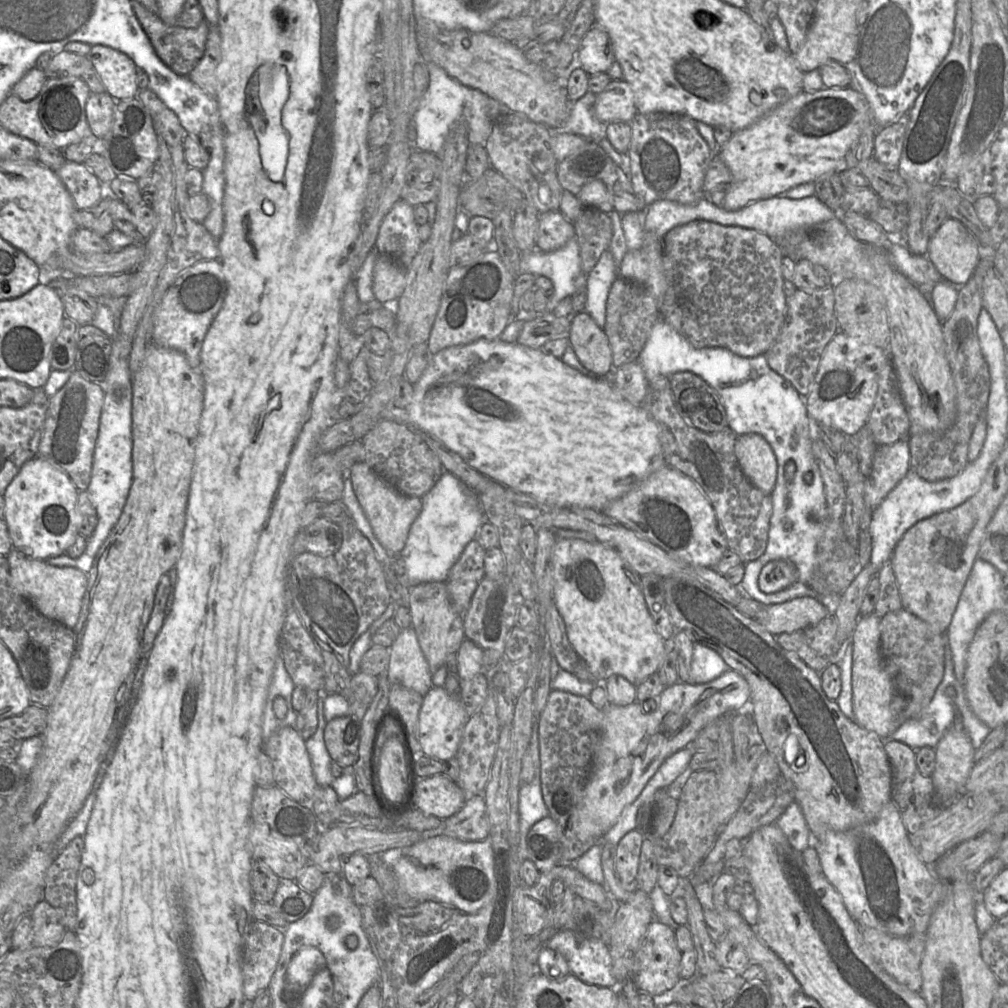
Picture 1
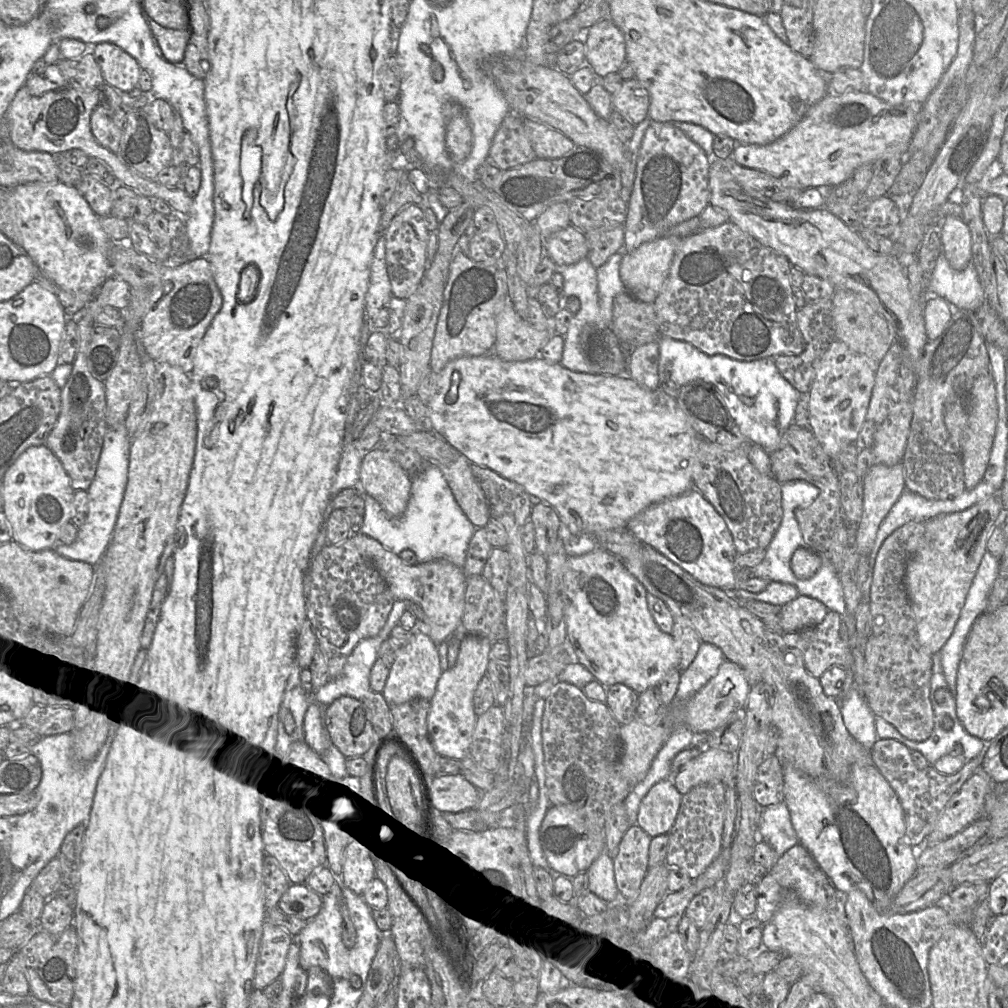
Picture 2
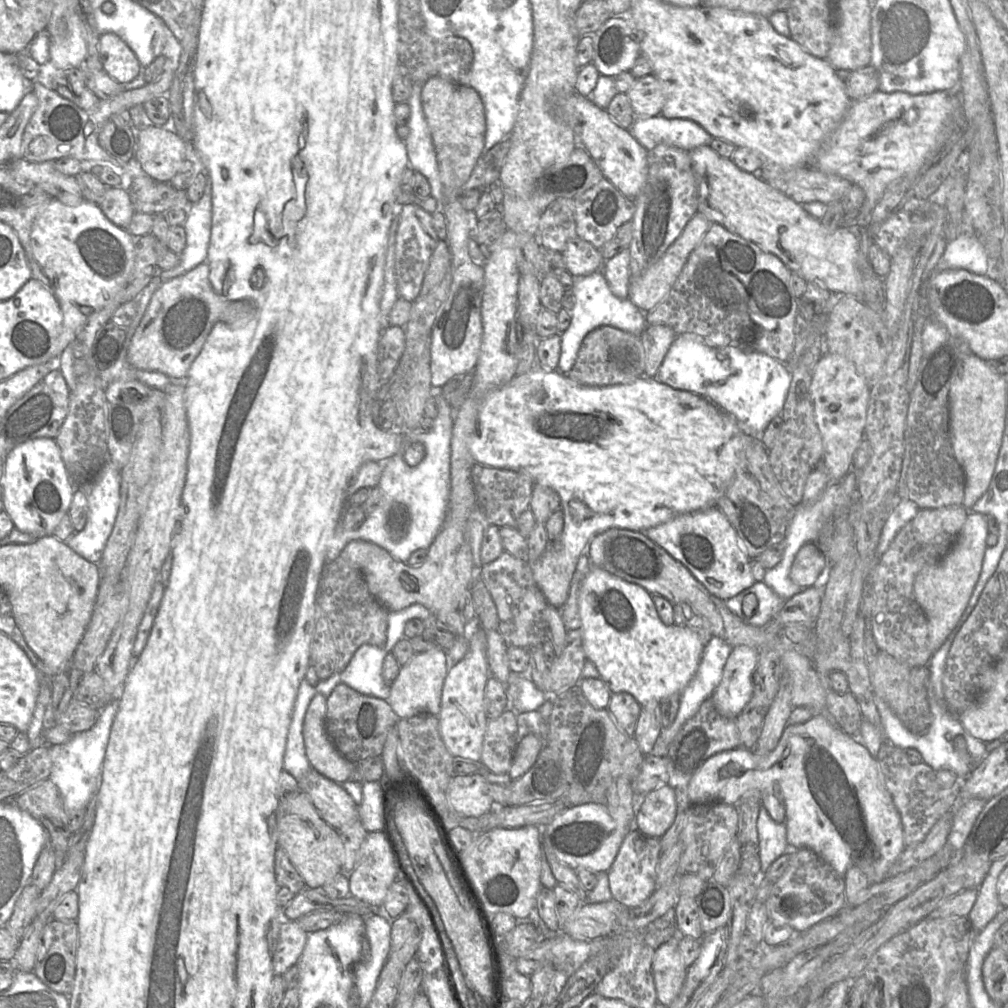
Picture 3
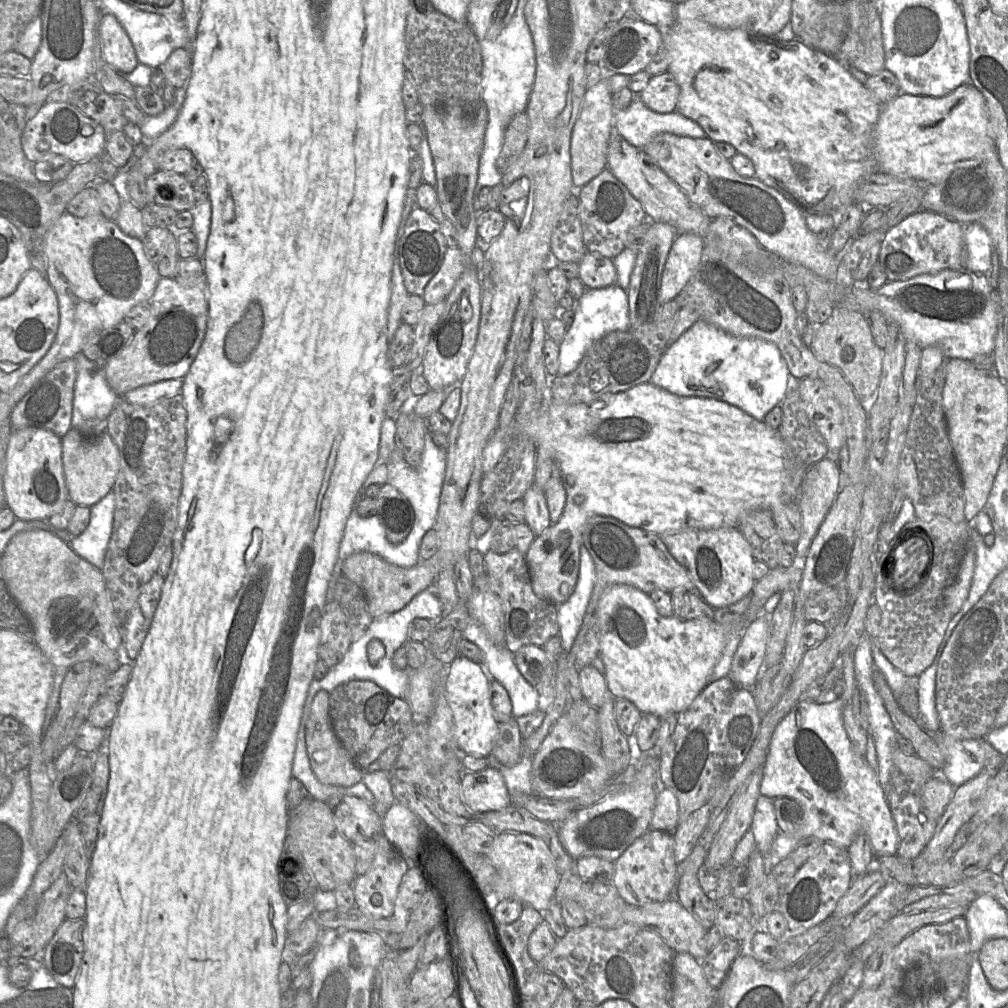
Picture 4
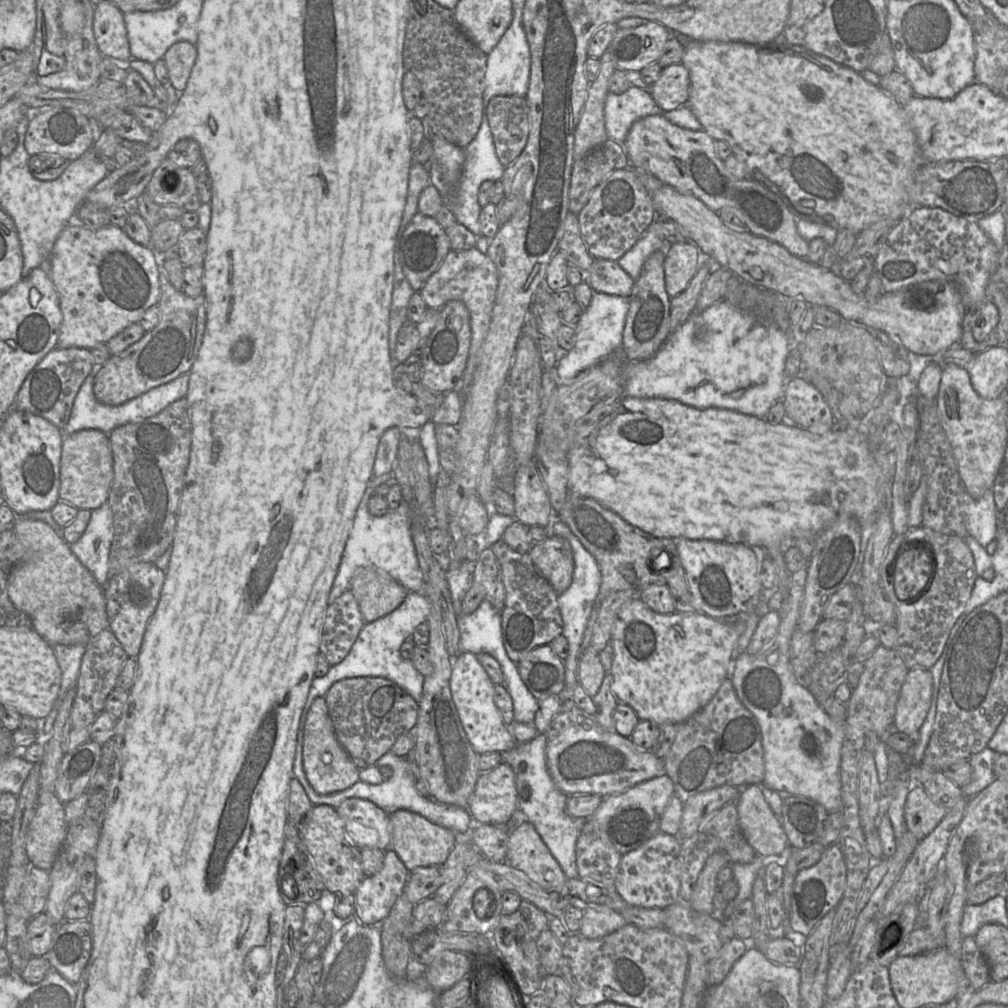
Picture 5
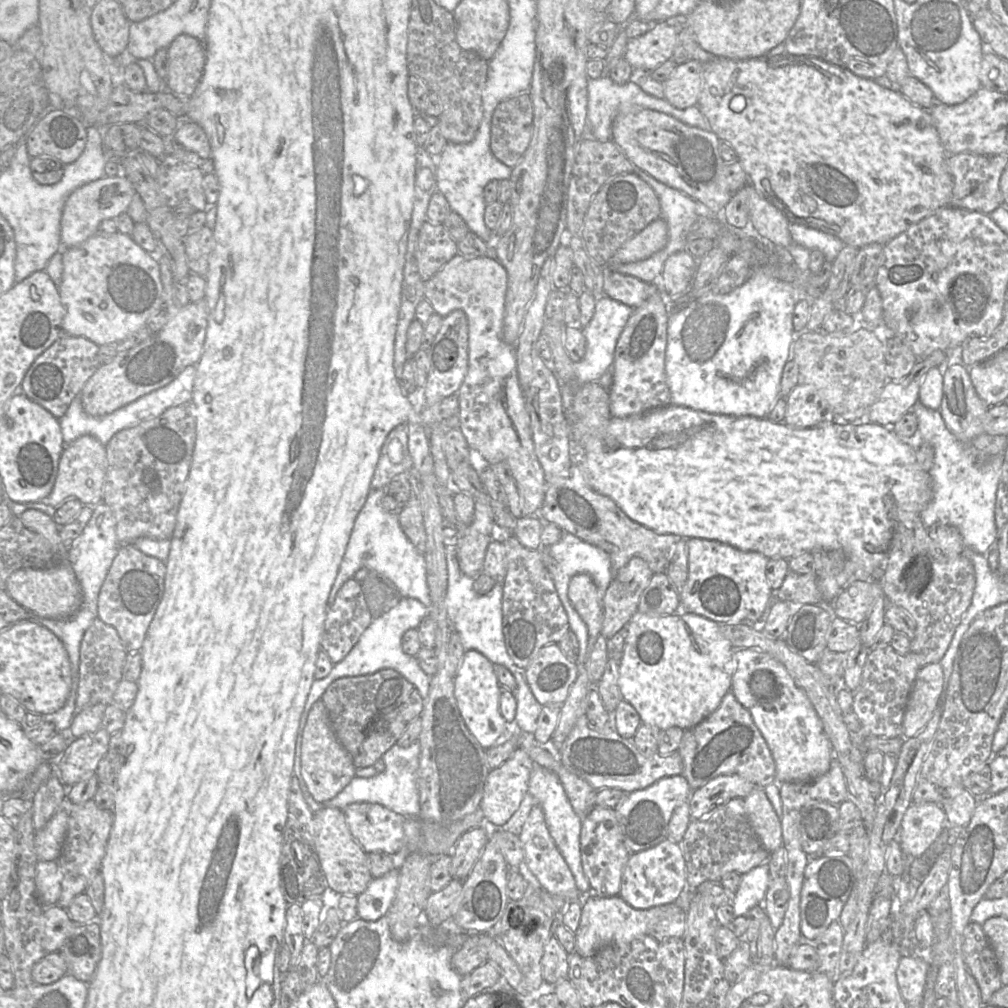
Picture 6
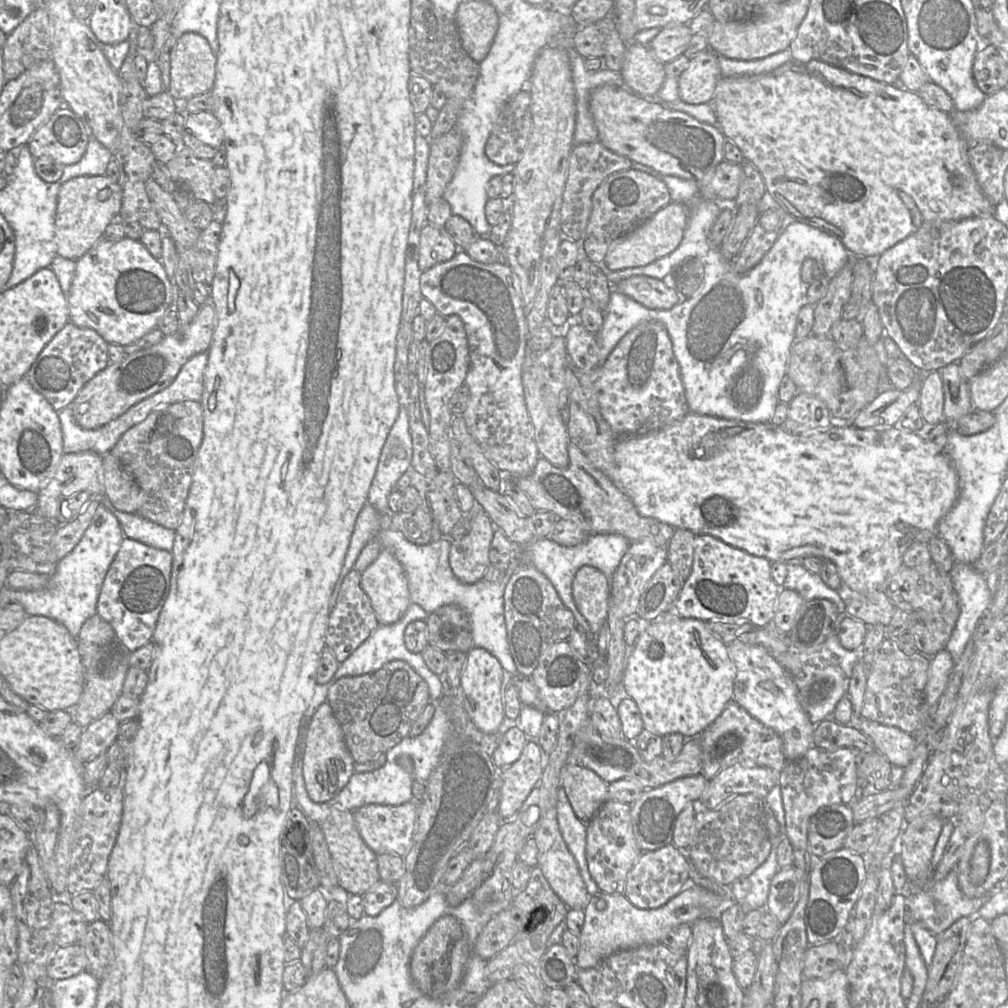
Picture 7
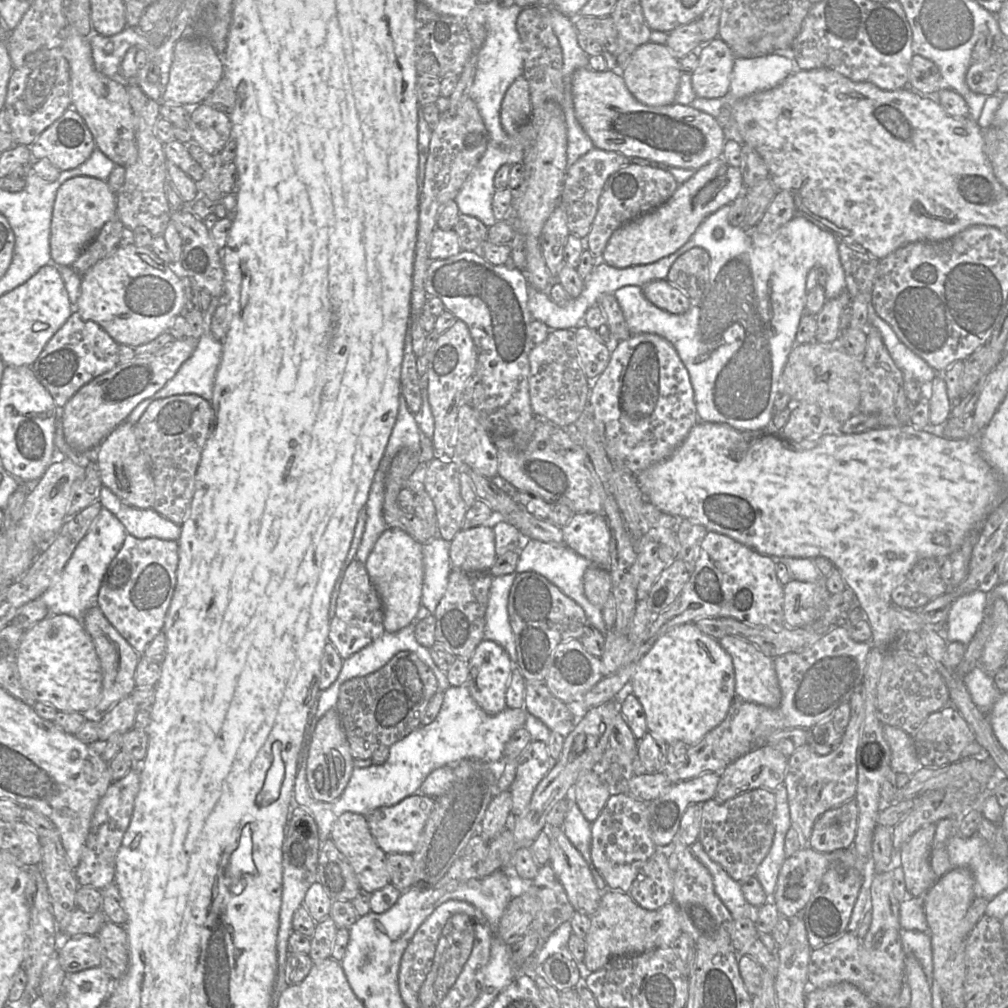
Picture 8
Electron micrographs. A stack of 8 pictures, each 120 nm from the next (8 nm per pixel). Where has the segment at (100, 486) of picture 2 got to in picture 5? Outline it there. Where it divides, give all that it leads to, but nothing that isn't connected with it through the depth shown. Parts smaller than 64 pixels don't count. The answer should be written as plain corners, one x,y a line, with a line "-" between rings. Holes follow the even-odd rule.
107,502
91,510
90,520
80,539
70,544
70,549
96,581
104,586
110,577
109,554
114,537
113,513

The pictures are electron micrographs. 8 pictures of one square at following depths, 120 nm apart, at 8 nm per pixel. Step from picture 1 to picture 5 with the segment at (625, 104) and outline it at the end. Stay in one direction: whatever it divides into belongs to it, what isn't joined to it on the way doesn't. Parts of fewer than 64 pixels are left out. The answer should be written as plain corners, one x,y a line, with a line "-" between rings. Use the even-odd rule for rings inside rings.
680,63
664,68
659,79
649,88
649,92
662,110
671,111
687,105
689,88
689,72

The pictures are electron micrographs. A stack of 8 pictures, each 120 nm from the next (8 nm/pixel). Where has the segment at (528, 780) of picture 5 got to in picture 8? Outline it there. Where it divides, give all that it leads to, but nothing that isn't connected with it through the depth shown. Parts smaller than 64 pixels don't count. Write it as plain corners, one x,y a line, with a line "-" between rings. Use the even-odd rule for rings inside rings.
567,797
569,798
569,805
563,822
563,831
571,844
580,852
580,854
585,859
597,887
603,892
609,888
607,888
605,880
595,868
590,853
592,841
592,823
590,823
583,816
582,812
572,797

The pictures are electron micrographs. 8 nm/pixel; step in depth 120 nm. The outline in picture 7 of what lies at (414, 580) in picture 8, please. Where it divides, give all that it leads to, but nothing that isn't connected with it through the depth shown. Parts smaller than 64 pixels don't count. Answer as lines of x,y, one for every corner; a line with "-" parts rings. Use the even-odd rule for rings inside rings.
382,548
375,561
362,572
361,587
369,597
380,625
397,622
411,604
405,571
396,557
387,549

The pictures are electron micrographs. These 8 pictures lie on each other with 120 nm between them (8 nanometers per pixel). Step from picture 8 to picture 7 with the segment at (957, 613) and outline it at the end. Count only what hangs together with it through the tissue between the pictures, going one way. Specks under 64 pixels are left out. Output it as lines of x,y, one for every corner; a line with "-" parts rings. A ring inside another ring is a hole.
956,562
950,571
950,577
958,595
960,614
946,649
954,664
957,664
976,626
988,611
992,596
986,577
973,565

